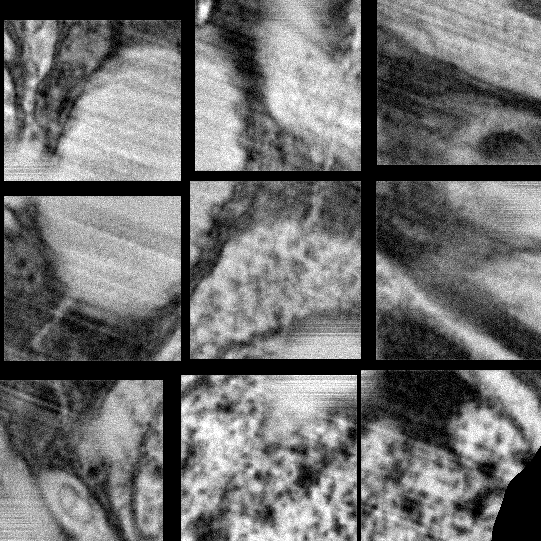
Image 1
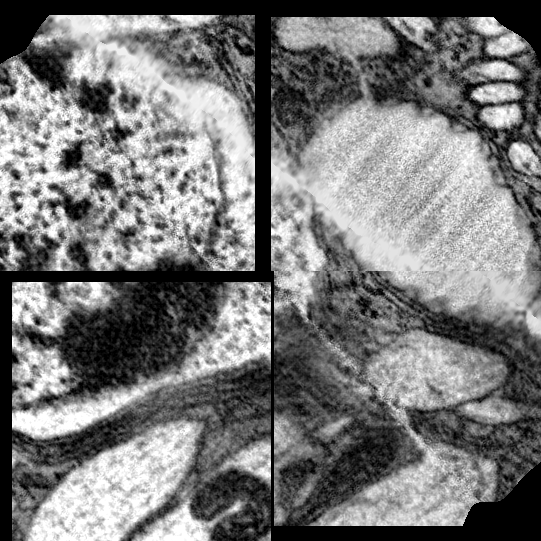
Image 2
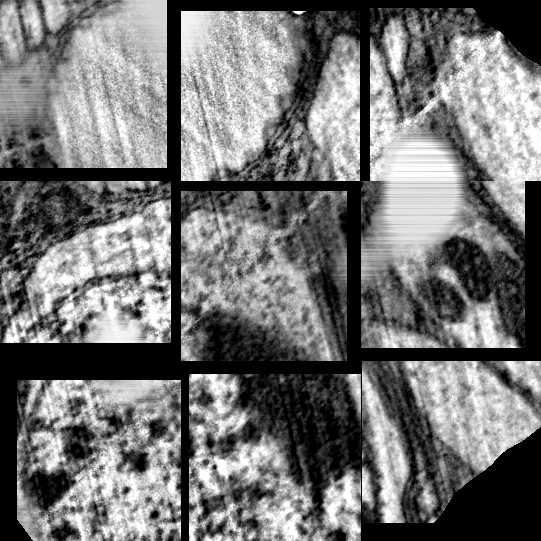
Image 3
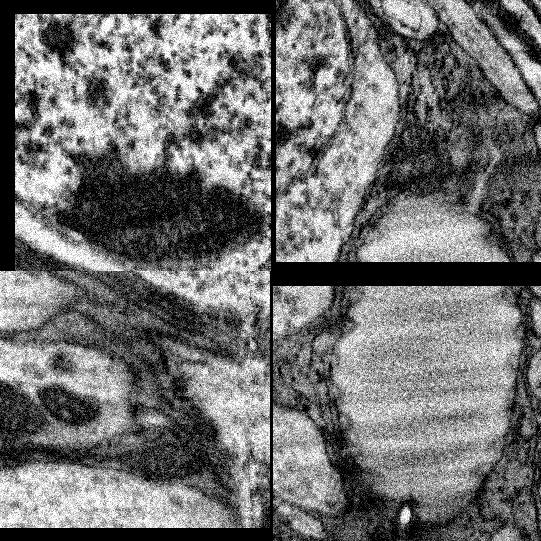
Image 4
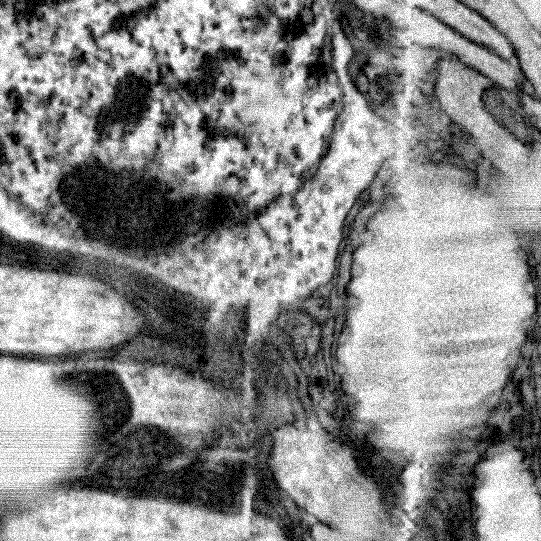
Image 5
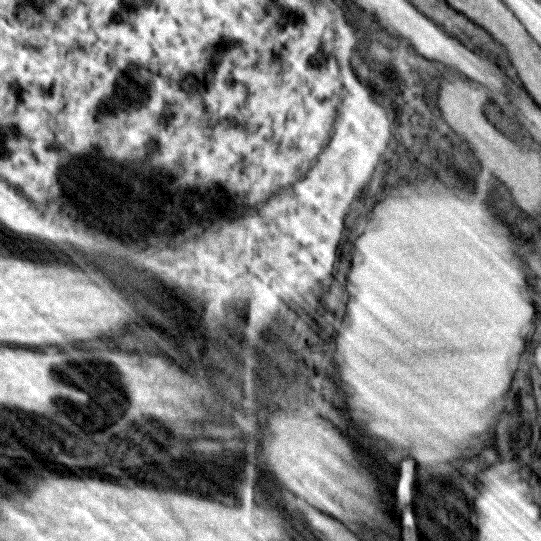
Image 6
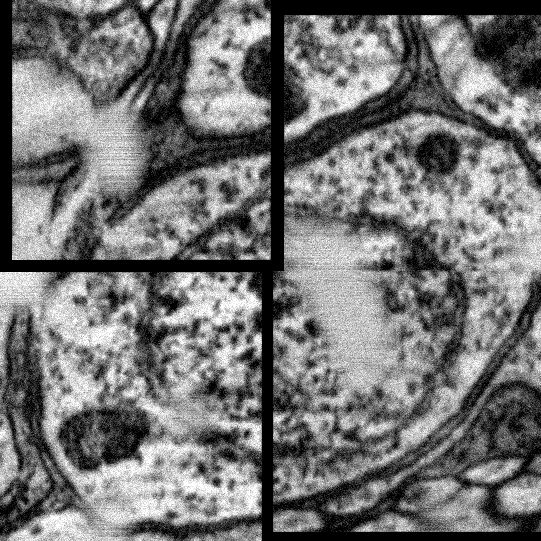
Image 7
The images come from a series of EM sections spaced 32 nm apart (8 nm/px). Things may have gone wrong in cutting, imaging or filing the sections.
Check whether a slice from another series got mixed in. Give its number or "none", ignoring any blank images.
7

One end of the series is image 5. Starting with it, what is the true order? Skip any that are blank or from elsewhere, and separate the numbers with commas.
5, 6, 2, 3, 1, 4

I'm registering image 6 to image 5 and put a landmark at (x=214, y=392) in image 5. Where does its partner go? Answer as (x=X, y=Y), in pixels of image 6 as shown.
(x=215, y=383)

